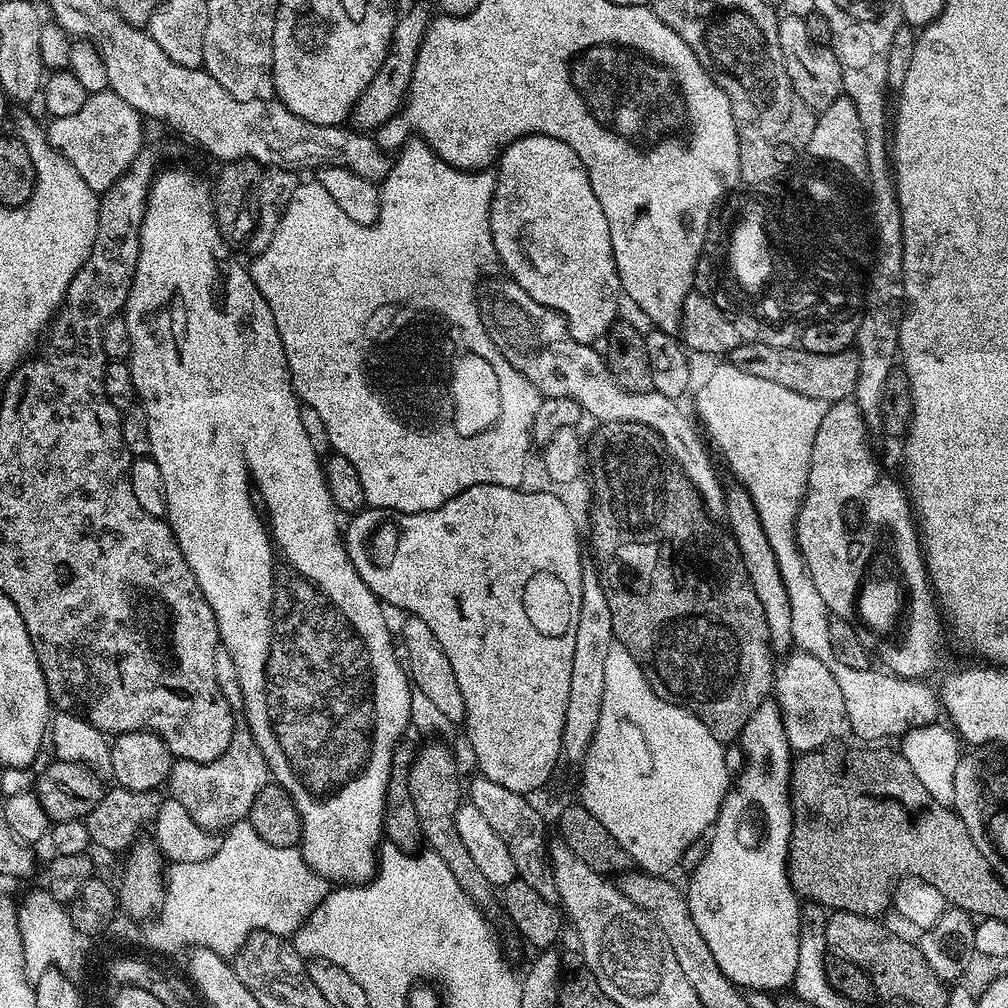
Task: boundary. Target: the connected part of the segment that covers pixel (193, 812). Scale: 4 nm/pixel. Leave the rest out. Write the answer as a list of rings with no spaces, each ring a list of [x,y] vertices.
[[[247,726],[237,727],[230,746],[221,756],[214,758],[214,762],[199,764],[177,759],[166,781],[167,787],[172,787],[171,799],[186,808],[188,818],[206,831],[219,834],[240,820],[247,820],[258,790],[262,790],[262,786],[268,783],[268,763],[262,758],[262,750],[258,750]]]

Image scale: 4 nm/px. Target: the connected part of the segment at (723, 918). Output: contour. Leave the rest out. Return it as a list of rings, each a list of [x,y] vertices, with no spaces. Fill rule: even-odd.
[[[765,702],[758,706],[758,710],[754,710],[754,714],[740,731],[738,747],[742,753],[743,767],[735,773],[718,810],[718,818],[707,837],[708,849],[697,862],[696,869],[688,880],[688,888],[686,884],[686,895],[690,918],[694,918],[698,934],[706,938],[706,946],[710,946],[710,954],[714,954],[714,962],[718,962],[718,970],[722,970],[729,982],[741,990],[776,994],[792,983],[794,970],[798,966],[798,942],[802,923],[802,900],[792,889],[788,877],[792,828],[789,788],[794,753],[788,745],[786,726],[776,703]]]

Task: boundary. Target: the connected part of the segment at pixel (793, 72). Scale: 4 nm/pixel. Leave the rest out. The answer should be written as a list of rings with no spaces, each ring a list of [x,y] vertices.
[[[781,15],[778,22],[778,46],[786,66],[786,74],[792,79],[798,98],[813,113],[826,110],[845,91],[844,72],[840,69],[841,57],[829,45],[818,45],[811,40],[806,22],[802,16]]]

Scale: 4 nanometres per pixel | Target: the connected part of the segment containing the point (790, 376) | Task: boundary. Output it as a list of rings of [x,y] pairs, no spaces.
[[[741,342],[730,354],[730,362],[754,378],[766,378],[766,382],[778,382],[794,394],[821,400],[823,404],[836,404],[839,400],[855,397],[858,380],[858,354],[855,350],[838,354],[810,354],[810,350],[799,346],[787,348],[783,343],[778,346]]]

